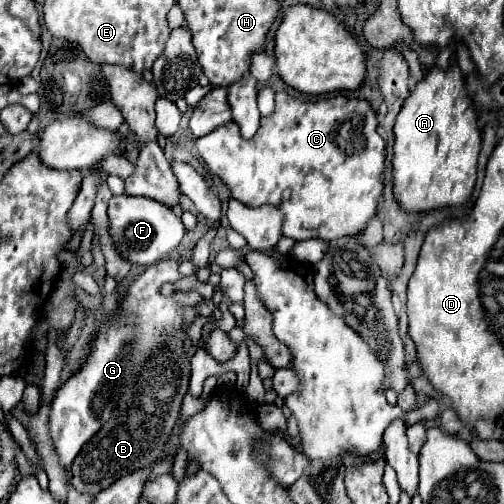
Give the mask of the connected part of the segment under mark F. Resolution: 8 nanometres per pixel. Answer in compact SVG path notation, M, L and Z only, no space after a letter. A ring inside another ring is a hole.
M126 194L114 196L108 206L108 218L110 218L110 234L114 238L118 252L126 260L142 266L150 266L162 260L166 254L170 254L180 244L186 232L180 216L176 216L172 208L142 196L126 196Z

